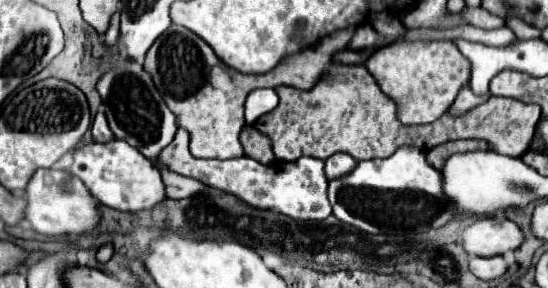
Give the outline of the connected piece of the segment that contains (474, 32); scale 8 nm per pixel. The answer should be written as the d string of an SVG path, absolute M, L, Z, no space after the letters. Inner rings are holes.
M461 25L453 29L443 29L443 31L441 29L409 29L403 41L389 43L377 49L367 59L365 67L377 79L385 95L397 101L399 119L405 125L437 121L449 109L459 89L469 79L469 61L459 53L453 41L417 41L417 39L459 39L459 37L467 41L477 41L483 45L493 45L493 47L509 45L515 41L515 33L507 25L499 29L491 29L491 31L485 31L473 25Z

